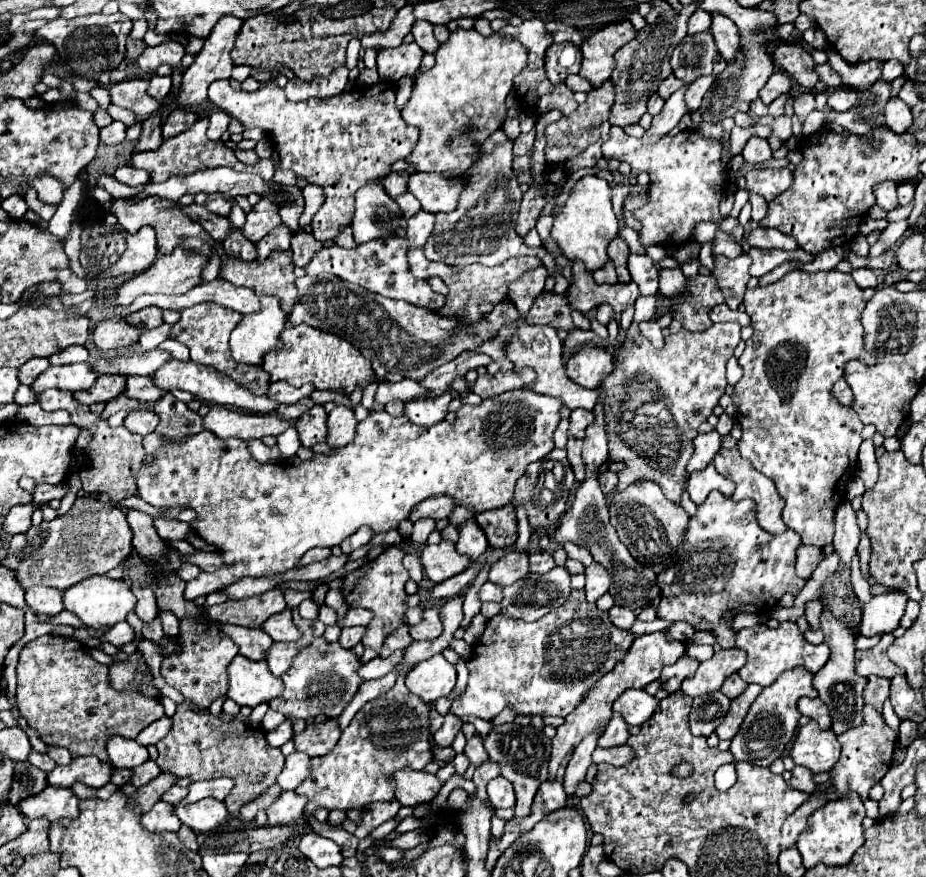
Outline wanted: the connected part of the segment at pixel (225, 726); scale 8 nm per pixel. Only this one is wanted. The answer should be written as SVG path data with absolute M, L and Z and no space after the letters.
M189 700L177 704L173 728L157 744L157 750L159 756L155 762L163 772L191 780L211 780L221 776L233 778L235 788L225 800L231 814L239 812L243 804L251 802L255 796L263 794L267 786L275 784L275 778L283 770L285 762L281 750L271 748L261 730L239 722L235 716L211 716L209 708L193 708Z

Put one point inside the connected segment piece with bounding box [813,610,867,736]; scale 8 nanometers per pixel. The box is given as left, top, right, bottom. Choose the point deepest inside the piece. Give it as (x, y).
(840, 687)

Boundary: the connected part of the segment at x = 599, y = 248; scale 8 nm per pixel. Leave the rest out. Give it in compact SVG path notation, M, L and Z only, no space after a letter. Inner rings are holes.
M583 176L577 180L573 192L561 206L561 210L555 216L551 238L559 244L563 254L569 260L583 260L587 270L595 272L603 264L609 262L607 256L607 244L619 234L617 216L611 208L611 188L607 180L599 176Z

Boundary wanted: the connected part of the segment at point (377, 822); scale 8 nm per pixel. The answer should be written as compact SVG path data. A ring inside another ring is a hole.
M397 800L388 802L374 802L371 803L363 810L361 810L361 824L356 828L354 835L358 839L364 839L370 835L377 826L381 826L383 822L391 820L393 816L397 816L401 804Z

